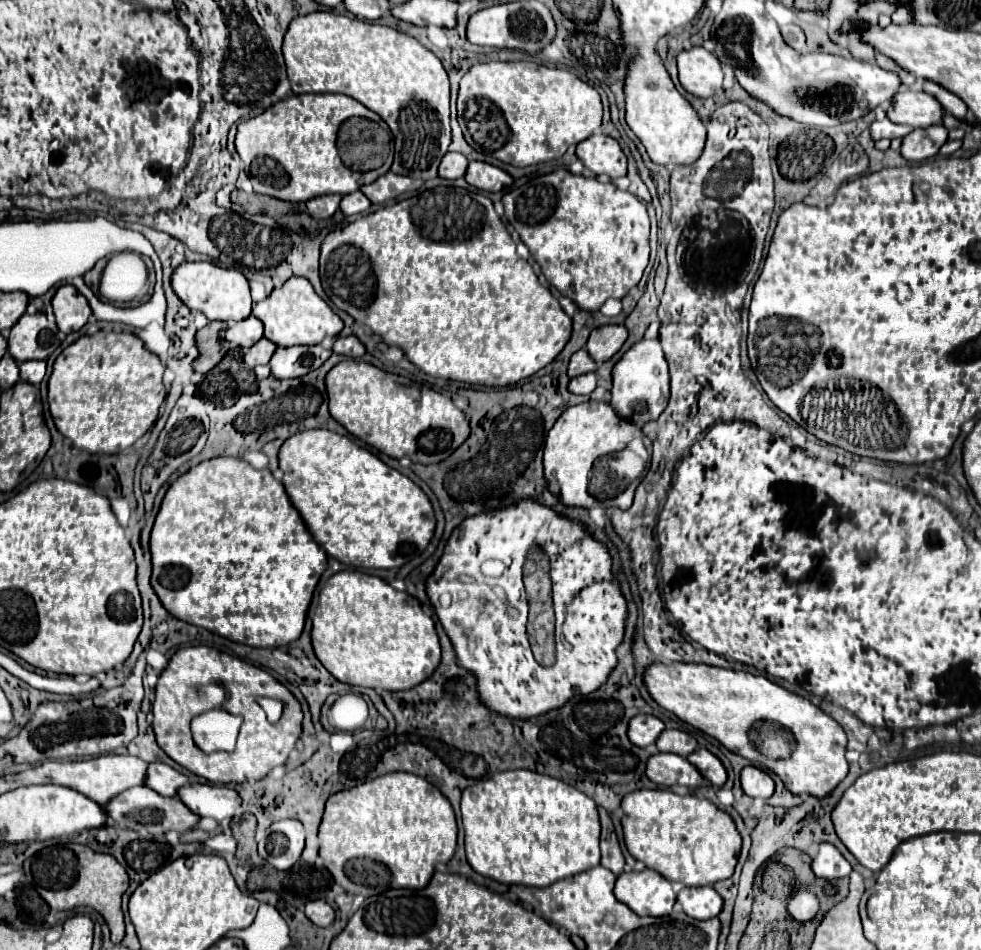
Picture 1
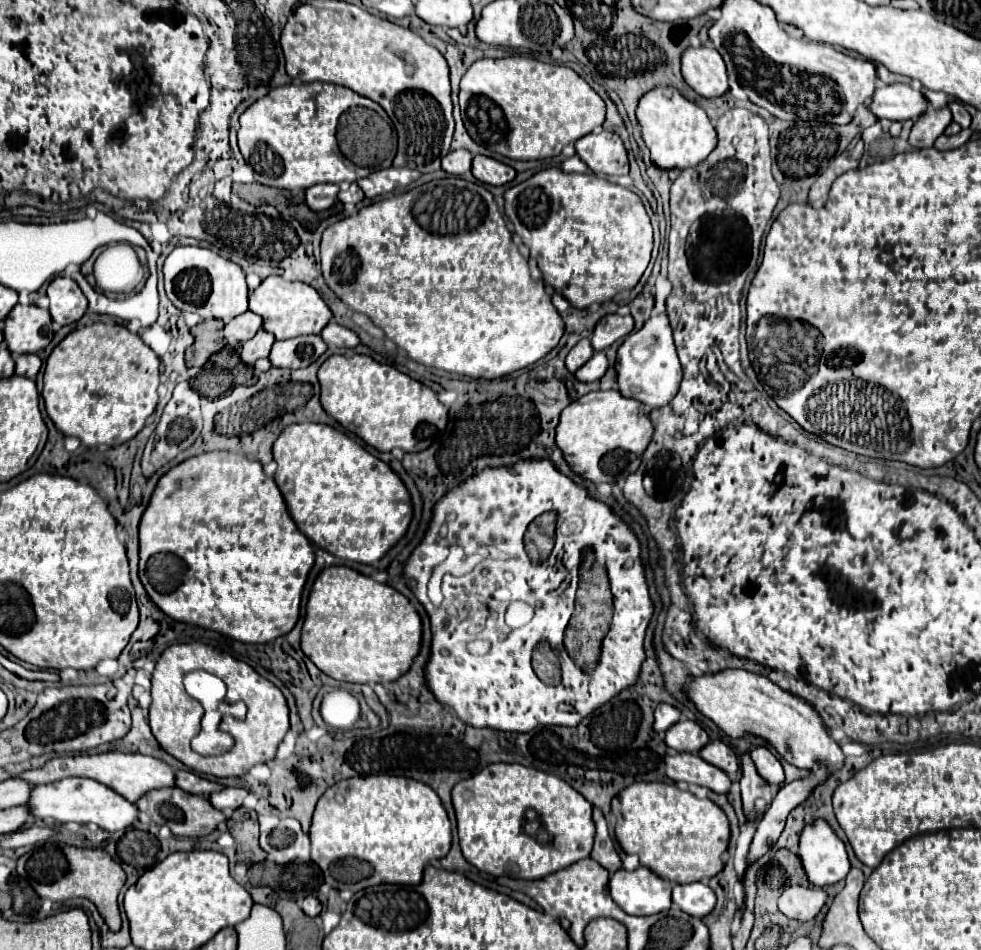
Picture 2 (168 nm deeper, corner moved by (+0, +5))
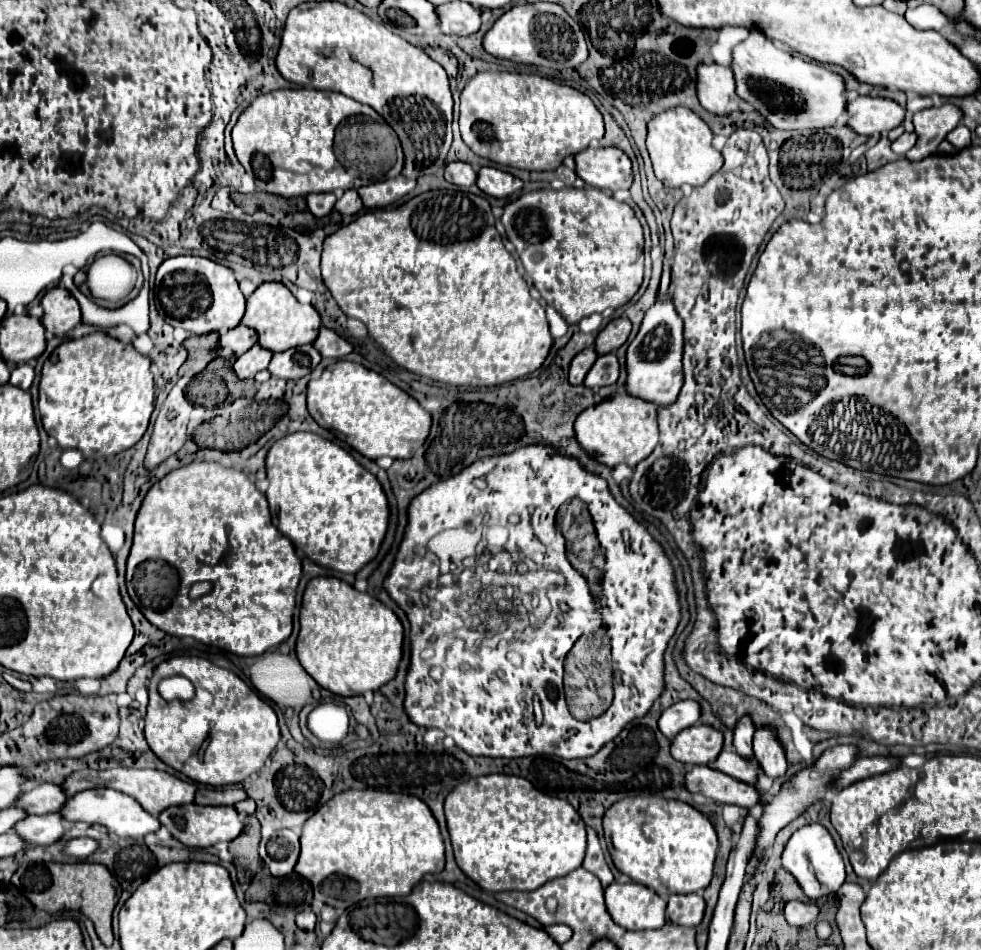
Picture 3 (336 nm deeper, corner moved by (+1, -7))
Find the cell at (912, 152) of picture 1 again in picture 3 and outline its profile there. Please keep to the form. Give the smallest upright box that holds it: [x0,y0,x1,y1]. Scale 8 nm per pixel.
[908,104,964,160]

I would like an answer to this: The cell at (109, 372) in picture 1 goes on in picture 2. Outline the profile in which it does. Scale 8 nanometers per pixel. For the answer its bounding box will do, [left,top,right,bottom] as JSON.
[43,324,161,446]

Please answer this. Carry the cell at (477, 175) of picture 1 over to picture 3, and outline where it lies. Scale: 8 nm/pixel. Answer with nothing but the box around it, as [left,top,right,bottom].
[478,166,524,198]

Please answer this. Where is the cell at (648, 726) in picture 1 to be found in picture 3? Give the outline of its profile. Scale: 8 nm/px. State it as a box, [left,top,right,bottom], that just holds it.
[658,700,702,740]

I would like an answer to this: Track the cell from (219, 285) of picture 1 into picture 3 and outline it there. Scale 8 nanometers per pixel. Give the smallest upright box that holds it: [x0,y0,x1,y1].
[154,256,246,334]

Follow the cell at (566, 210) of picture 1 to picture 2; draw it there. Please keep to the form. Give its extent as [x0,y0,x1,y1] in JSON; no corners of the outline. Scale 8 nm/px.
[505,168,653,308]

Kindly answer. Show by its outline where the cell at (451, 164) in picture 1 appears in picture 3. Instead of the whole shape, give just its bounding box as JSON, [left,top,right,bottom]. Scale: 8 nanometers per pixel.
[444,162,476,188]

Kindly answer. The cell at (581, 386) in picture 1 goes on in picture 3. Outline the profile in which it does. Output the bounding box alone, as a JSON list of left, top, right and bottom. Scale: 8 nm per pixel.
[584,352,620,390]

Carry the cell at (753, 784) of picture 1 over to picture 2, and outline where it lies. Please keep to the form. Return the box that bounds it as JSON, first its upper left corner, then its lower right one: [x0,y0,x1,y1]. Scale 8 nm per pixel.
[751,746,783,784]

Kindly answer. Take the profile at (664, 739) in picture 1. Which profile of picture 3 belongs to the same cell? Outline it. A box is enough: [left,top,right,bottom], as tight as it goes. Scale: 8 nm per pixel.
[672,724,724,764]

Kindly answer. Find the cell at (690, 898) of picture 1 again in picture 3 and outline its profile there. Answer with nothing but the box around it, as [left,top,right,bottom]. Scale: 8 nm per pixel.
[668,894,704,926]

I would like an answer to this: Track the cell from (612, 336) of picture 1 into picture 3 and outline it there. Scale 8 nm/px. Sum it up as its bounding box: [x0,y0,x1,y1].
[596,316,632,354]

